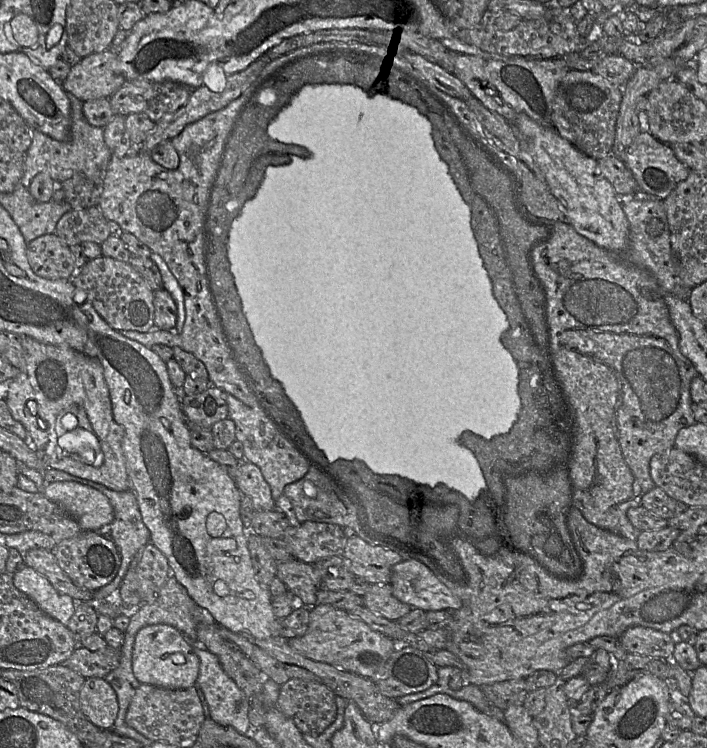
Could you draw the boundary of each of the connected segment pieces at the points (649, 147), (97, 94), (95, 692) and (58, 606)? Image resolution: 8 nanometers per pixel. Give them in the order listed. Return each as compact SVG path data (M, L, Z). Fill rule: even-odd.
M642 131L634 138L621 160L632 172L638 188L661 200L667 198L691 171L677 159L669 144L659 141L648 131Z
M105 50L82 58L71 66L66 79L61 83L68 95L82 102L109 98L127 81L119 72L117 50Z
M86 678L79 693L80 708L86 718L102 730L113 730L118 713L115 691L103 678Z
M29 566L12 576L14 586L44 613L67 626L75 611L75 600L59 593L49 580Z

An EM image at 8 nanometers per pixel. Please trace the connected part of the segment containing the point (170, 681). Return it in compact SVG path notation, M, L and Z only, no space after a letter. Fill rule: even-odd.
M152 624L141 628L135 637L132 671L141 684L166 689L186 689L196 685L199 659L192 645L176 628L166 624Z

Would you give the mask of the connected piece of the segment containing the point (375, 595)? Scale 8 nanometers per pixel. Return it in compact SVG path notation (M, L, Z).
M389 584L371 585L363 596L363 606L391 621L398 621L407 616L413 609L393 595Z

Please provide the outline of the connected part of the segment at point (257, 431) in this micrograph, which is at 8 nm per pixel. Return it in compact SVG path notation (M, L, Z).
M224 391L223 398L227 403L228 418L235 424L236 440L243 446L244 460L260 469L270 486L272 498L276 501L287 485L302 479L307 474L308 463L261 409L252 409Z

